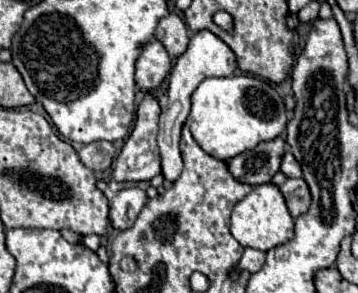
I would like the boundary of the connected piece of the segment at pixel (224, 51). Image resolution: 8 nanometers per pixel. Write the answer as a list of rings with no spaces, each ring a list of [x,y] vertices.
[[[209,30],[197,32],[191,38],[191,42],[189,42],[187,52],[177,58],[177,62],[175,62],[171,74],[169,74],[169,82],[167,82],[169,102],[167,102],[167,108],[161,112],[159,138],[157,138],[157,144],[159,144],[159,150],[161,150],[163,176],[169,182],[175,182],[181,176],[181,170],[183,170],[183,158],[181,158],[181,152],[179,152],[179,140],[181,140],[181,126],[187,120],[189,110],[191,110],[189,98],[191,98],[193,90],[205,78],[211,78],[211,76],[231,76],[235,70],[237,70],[237,60],[235,60],[233,50],[221,38],[217,38],[213,32],[209,32]]]

